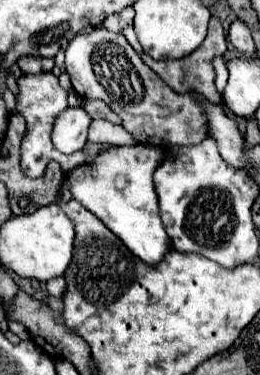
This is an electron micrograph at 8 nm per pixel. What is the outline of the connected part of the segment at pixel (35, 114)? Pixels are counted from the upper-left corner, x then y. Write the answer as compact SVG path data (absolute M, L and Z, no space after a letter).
M54 73L22 75L18 79L16 111L26 119L26 133L24 133L22 145L20 145L20 167L22 167L22 173L26 177L40 177L40 175L44 175L44 169L46 169L48 161L58 161L62 165L64 173L86 163L84 151L76 151L74 155L64 155L64 153L56 151L52 141L50 141L52 123L64 111L64 105L68 105L68 93L58 85L58 77Z

